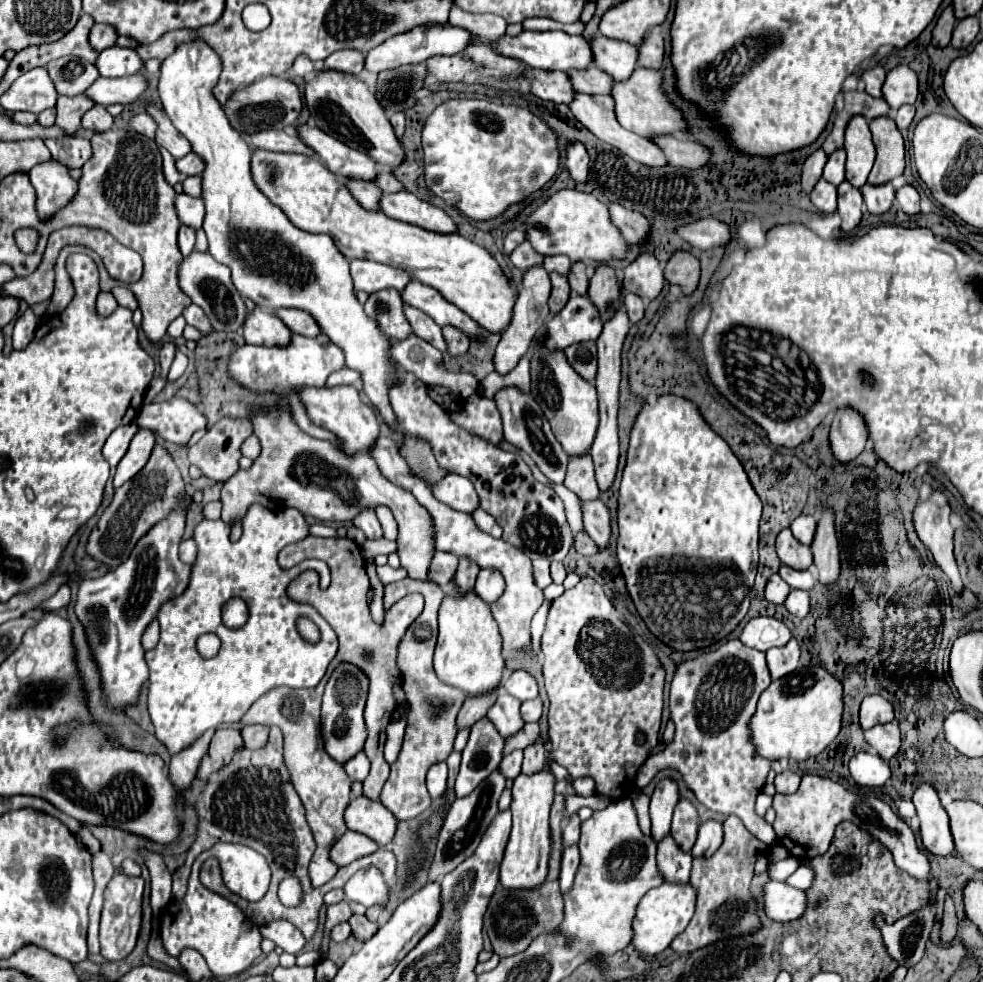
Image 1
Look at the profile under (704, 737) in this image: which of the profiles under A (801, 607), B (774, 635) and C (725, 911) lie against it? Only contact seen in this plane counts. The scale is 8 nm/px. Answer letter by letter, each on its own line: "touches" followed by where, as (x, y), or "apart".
A: apart
B: touches (750, 647)
C: touches (749, 830)

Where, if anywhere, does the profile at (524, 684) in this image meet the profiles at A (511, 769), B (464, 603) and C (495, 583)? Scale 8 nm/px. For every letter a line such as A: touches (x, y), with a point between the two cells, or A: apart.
A: apart
B: touches (503, 680)
C: apart

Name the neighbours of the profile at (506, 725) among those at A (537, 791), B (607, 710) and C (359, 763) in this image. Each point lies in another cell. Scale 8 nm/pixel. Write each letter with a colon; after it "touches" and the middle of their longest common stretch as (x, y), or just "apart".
A: apart
B: apart
C: apart

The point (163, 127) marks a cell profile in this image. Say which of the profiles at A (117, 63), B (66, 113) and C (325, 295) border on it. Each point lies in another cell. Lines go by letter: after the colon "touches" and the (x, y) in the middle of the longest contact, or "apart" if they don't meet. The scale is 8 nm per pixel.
A: apart
B: apart
C: touches (176, 128)

